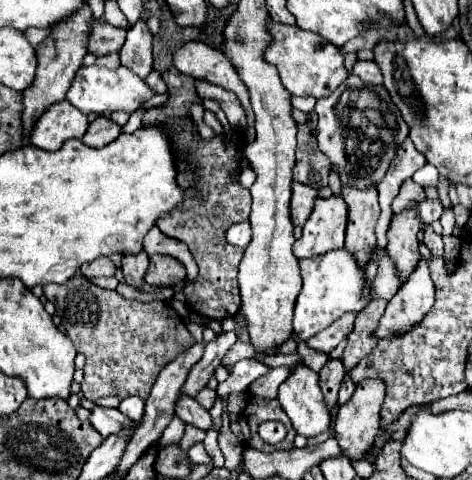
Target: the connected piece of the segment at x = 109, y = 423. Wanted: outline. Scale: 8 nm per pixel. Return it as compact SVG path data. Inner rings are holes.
M100 406L92 410L90 422L104 438L108 438L110 434L118 434L120 430L126 430L132 426L132 420L128 416L122 416L118 408L100 408Z

